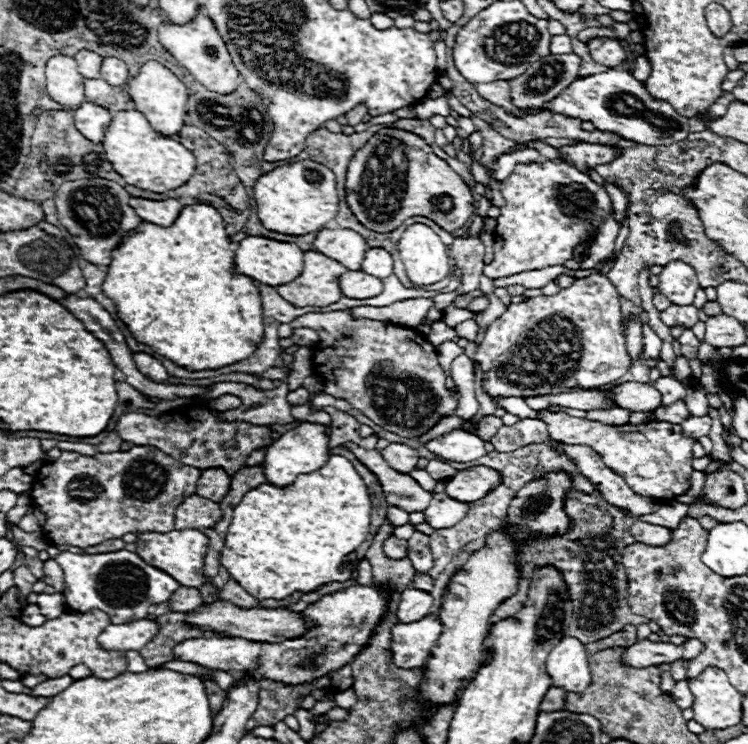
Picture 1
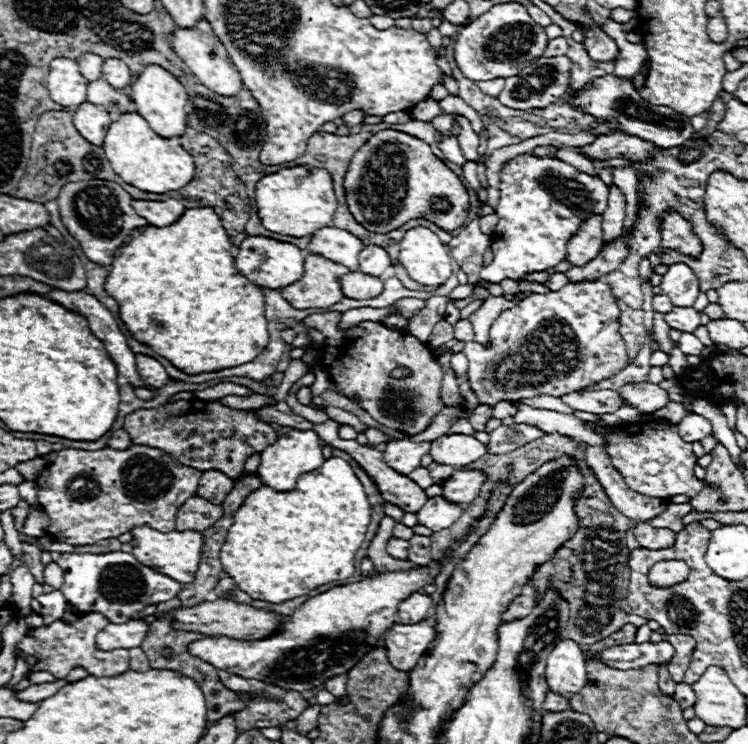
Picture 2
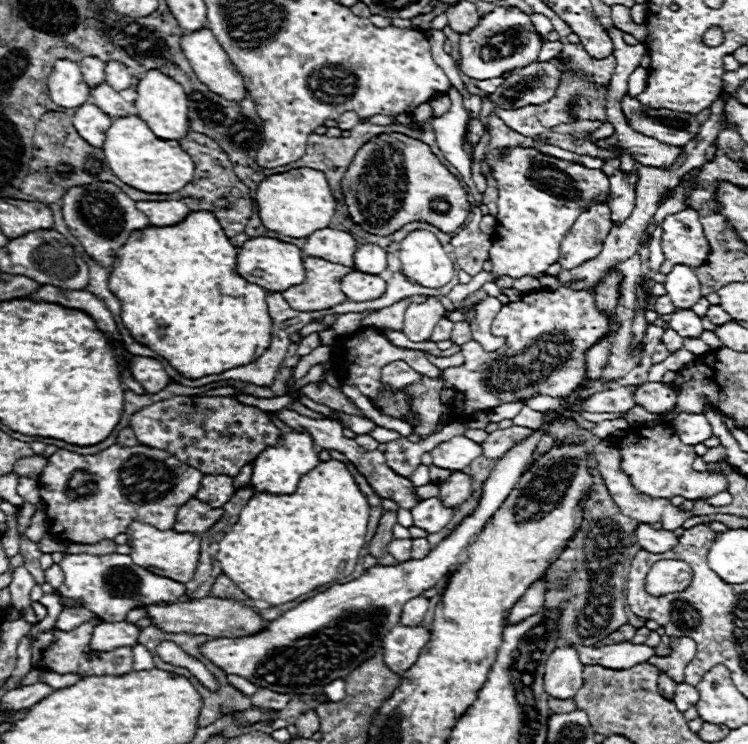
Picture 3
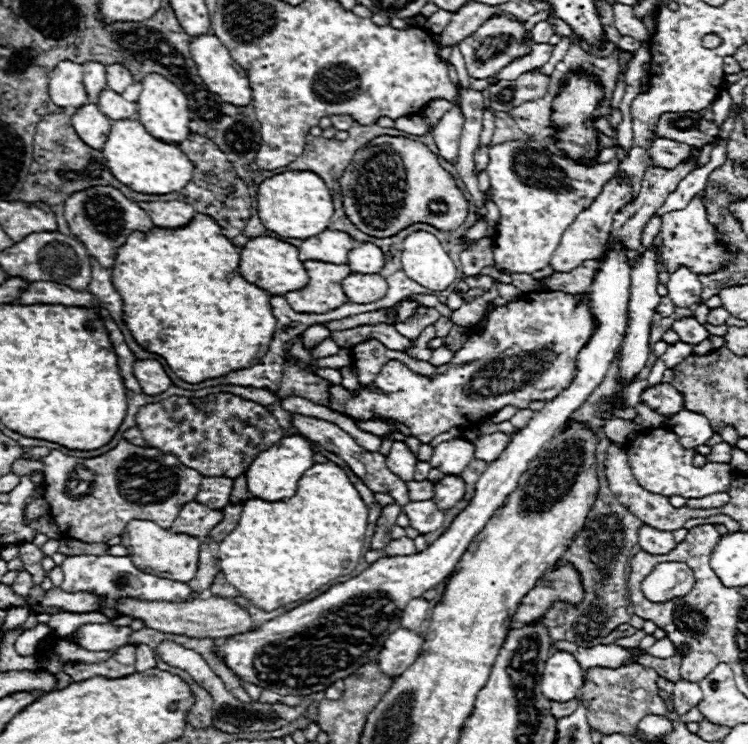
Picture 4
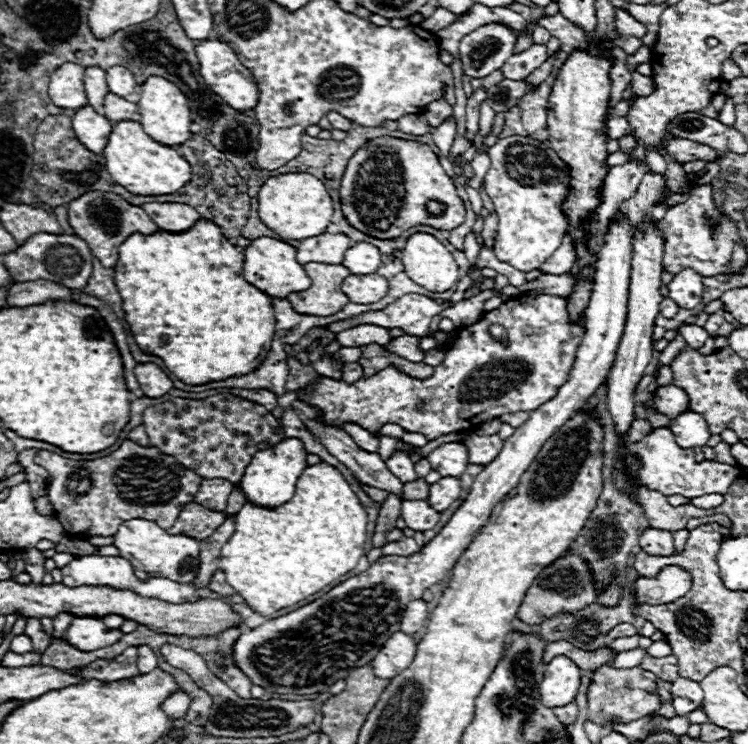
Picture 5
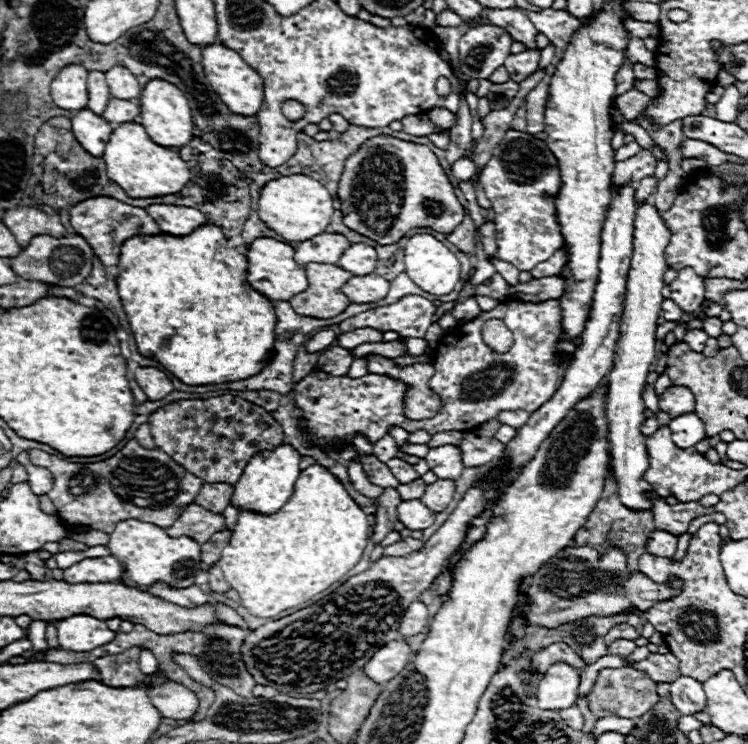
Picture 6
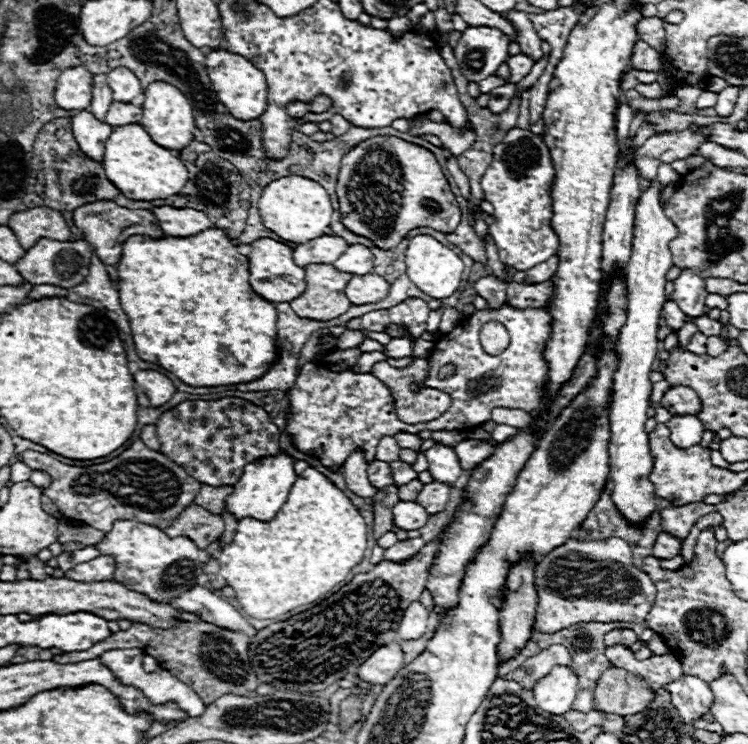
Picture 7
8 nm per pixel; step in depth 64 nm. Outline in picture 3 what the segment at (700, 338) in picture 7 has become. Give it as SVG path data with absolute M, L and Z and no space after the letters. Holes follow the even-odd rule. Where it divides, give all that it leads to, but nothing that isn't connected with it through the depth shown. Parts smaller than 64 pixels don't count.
M676 310L672 314L670 328L676 330L682 338L700 338L704 332L702 320L692 310Z

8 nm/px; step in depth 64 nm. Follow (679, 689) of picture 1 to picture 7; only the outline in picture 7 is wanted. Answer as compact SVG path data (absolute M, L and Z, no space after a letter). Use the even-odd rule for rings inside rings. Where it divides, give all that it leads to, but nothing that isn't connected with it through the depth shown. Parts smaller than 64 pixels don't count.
M682 676L680 680L674 680L672 684L668 684L668 692L672 696L674 708L686 724L702 720L702 716L710 712L710 706L714 702L714 694L708 682L696 676Z

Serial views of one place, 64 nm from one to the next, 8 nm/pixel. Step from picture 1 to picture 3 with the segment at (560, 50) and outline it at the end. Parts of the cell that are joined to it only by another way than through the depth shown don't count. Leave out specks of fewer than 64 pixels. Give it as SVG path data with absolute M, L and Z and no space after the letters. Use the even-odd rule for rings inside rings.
M544 42L542 44L542 48L540 48L540 52L538 52L538 62L542 60L542 62L548 62L550 58L554 58L560 50L564 48L564 44L562 42Z

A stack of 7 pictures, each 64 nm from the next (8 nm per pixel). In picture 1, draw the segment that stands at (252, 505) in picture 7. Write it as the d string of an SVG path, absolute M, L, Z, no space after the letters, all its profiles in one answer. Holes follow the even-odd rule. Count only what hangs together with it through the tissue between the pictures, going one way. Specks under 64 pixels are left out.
M302 422L294 430L282 434L272 446L266 448L266 456L262 462L266 482L270 482L274 486L290 486L298 478L298 474L310 474L310 472L322 468L330 458L328 440L330 438L324 434L322 424L310 424L310 422Z

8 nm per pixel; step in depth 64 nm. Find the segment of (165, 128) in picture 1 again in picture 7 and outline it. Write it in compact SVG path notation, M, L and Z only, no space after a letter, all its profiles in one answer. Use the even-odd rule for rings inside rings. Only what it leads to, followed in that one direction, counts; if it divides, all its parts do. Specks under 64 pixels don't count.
M154 82L144 92L144 104L142 104L142 128L158 142L160 146L166 146L170 150L182 150L182 146L188 146L194 140L196 122L192 116L192 106L188 104L188 98L176 88L166 82Z

